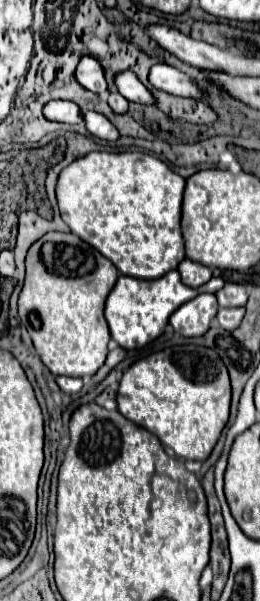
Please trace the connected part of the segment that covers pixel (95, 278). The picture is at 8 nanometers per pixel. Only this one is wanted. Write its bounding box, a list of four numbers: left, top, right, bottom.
[18,232,116,376]

